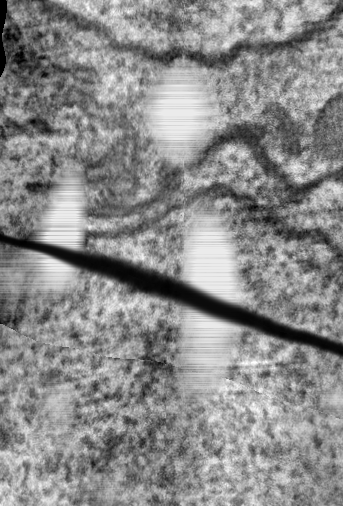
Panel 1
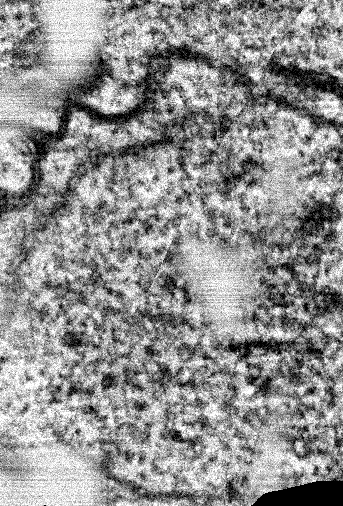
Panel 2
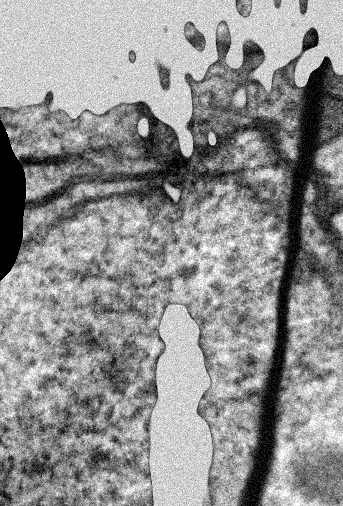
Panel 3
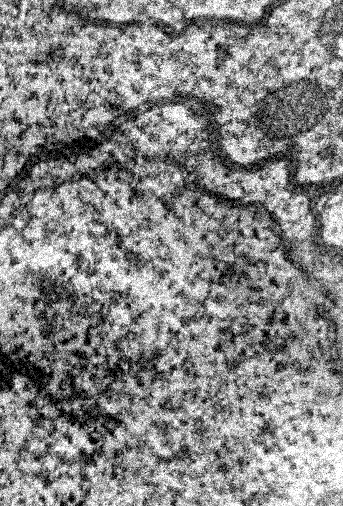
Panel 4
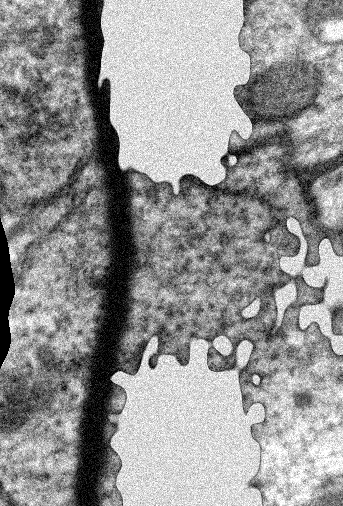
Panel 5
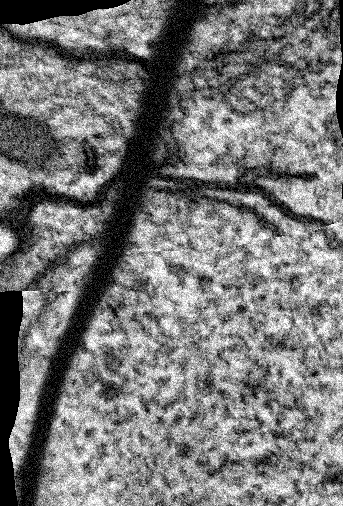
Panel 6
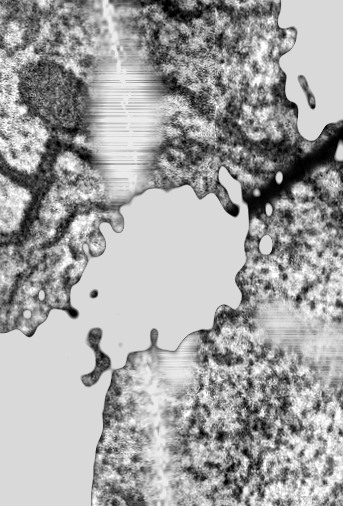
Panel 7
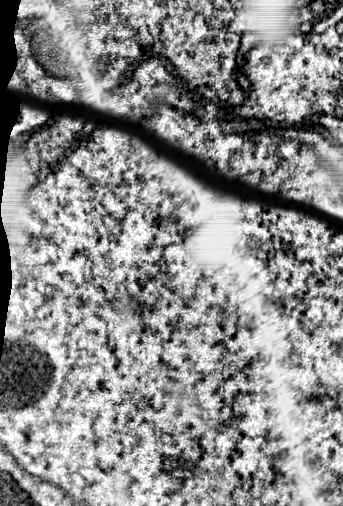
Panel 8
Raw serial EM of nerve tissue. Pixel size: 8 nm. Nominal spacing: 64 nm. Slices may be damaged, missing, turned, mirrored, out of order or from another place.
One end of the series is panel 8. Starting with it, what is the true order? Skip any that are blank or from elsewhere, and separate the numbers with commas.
8, 6, 3, 1, 7, 5, 4, 2

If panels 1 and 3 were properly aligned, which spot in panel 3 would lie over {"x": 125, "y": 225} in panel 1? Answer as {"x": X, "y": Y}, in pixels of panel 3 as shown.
{"x": 133, "y": 189}

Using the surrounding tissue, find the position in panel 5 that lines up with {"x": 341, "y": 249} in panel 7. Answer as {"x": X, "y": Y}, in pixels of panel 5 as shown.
{"x": 25, "y": 279}

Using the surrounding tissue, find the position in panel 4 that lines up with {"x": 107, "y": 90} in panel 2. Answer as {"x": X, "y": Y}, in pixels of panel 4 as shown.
{"x": 250, "y": 141}

